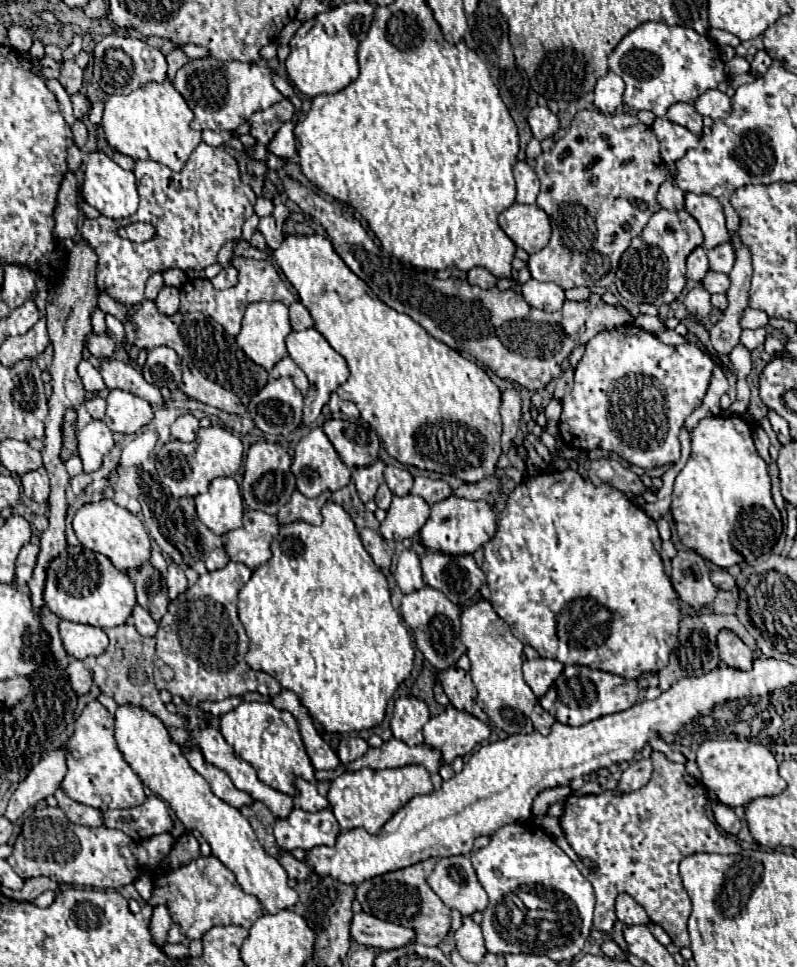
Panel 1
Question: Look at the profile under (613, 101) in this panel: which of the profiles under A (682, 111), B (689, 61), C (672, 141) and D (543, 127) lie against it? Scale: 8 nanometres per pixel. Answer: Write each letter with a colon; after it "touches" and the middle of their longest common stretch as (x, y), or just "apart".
A: apart
B: touches (622, 81)
C: apart
D: apart

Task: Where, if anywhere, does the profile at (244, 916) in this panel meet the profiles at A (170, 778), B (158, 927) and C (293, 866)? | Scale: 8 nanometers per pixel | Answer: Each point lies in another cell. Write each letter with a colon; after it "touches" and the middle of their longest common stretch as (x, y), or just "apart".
A: touches (239, 883)
B: touches (168, 910)
C: apart

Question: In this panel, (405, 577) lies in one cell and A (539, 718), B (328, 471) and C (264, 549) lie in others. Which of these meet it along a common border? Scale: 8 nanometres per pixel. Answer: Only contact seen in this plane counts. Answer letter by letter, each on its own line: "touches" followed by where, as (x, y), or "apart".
A: apart
B: apart
C: apart

